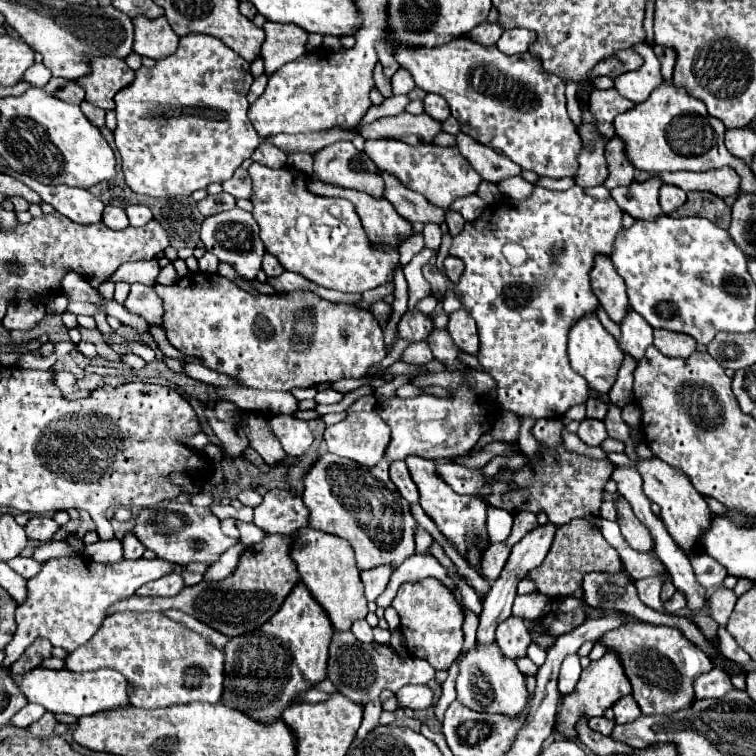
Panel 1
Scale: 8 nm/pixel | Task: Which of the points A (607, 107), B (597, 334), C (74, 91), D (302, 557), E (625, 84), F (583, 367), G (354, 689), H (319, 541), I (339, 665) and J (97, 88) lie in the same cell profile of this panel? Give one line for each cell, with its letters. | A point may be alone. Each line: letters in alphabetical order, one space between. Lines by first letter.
A
B F
C
D H
E
G I
J

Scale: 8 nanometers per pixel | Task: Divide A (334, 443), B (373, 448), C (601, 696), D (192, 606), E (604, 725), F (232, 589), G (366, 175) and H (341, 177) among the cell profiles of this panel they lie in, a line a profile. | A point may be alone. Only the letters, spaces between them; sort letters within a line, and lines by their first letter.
A B
C
D F
E
G H

